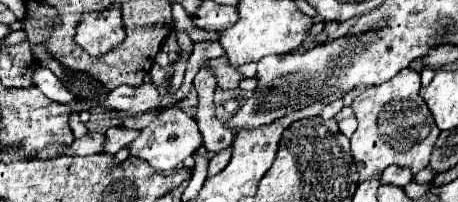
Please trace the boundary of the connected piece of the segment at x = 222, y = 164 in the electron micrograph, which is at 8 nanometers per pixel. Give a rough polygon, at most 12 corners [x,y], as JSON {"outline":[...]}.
{"outline":[[232,146],[210,160],[208,176],[226,168],[232,156]]}

